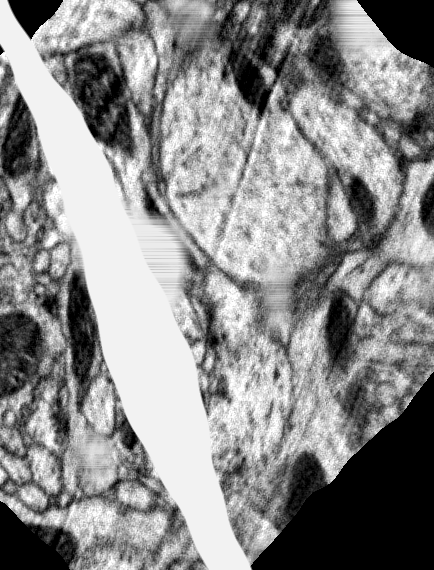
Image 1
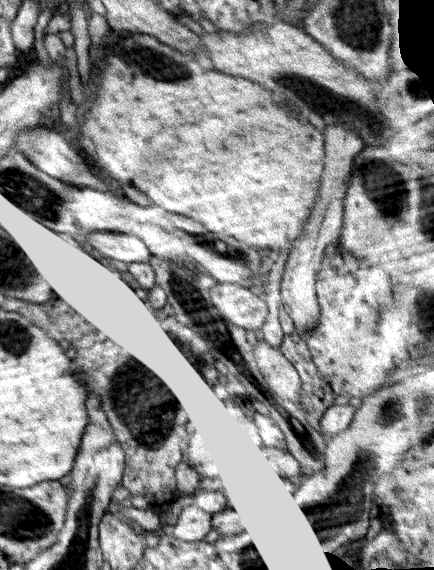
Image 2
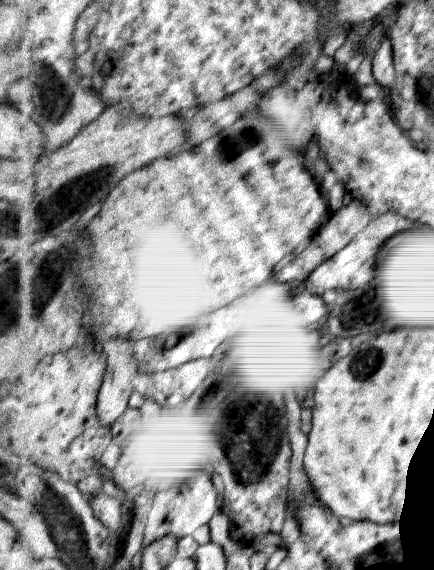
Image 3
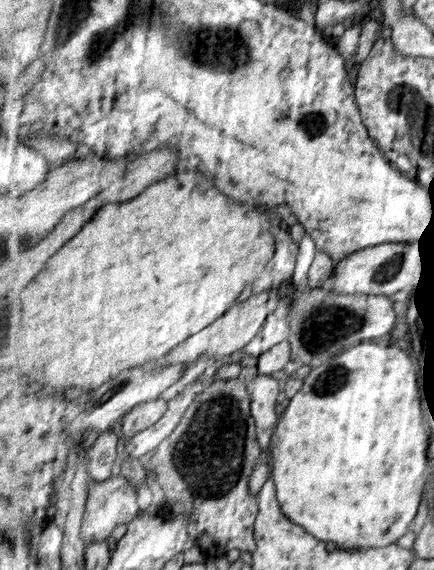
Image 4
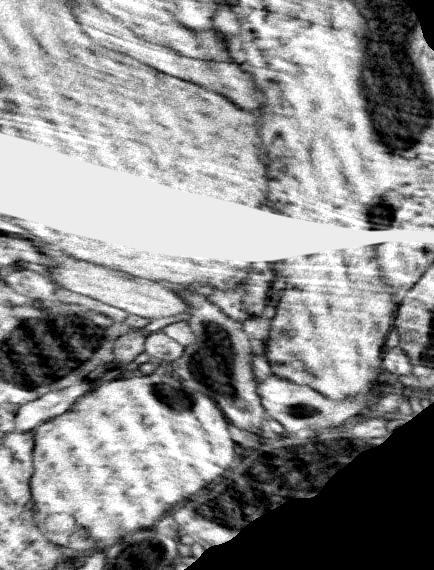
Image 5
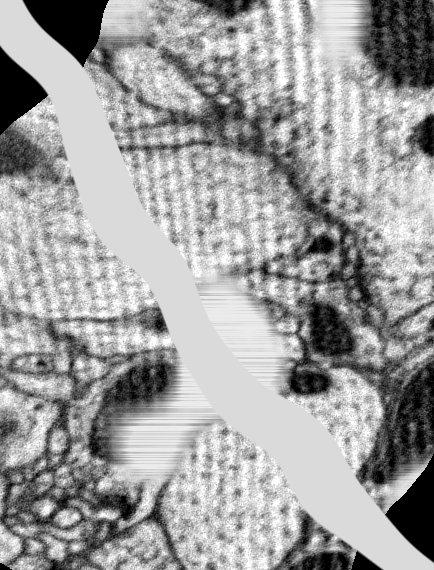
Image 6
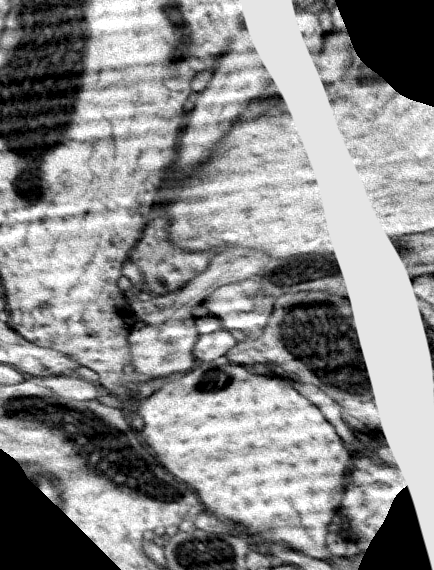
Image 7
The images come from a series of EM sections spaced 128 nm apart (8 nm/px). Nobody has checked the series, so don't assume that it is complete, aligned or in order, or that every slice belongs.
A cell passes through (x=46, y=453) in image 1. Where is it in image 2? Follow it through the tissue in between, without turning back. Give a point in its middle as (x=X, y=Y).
(x=279, y=463)

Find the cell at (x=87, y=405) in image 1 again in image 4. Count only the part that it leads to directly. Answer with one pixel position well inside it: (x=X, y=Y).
(x=113, y=502)

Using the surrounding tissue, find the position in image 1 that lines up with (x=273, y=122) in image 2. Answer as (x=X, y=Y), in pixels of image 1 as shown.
(x=324, y=223)

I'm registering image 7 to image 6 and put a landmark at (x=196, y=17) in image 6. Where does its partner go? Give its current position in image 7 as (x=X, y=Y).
(x=189, y=7)

